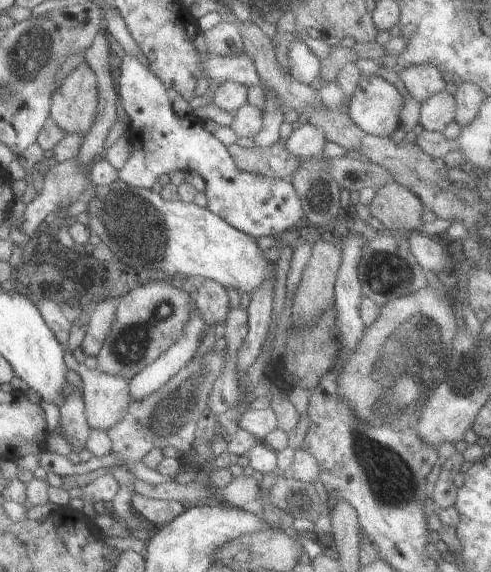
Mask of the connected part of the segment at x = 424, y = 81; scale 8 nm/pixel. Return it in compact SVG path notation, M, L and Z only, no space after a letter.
M416 64L402 68L398 77L410 97L419 104L429 95L444 90L445 81L438 68L430 64Z

